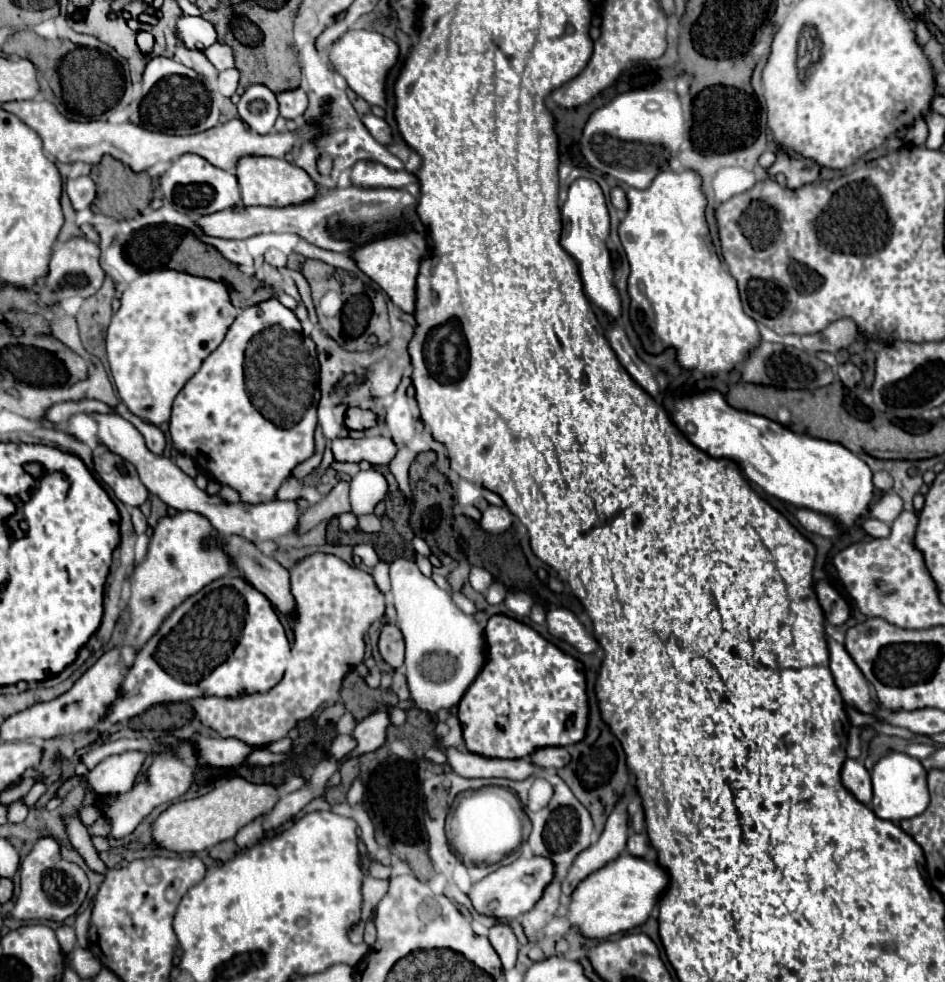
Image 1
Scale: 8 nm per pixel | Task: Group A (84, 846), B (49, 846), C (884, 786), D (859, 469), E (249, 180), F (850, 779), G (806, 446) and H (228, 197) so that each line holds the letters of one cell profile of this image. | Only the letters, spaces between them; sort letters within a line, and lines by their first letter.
A
B
C
D G
E
F
H

